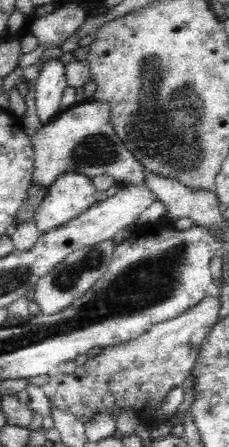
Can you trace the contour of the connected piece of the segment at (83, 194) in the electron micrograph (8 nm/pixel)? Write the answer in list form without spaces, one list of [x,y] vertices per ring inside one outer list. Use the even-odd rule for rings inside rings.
[[[64,173],[47,188],[33,221],[40,234],[61,229],[78,218],[97,200],[91,177],[80,173]]]

